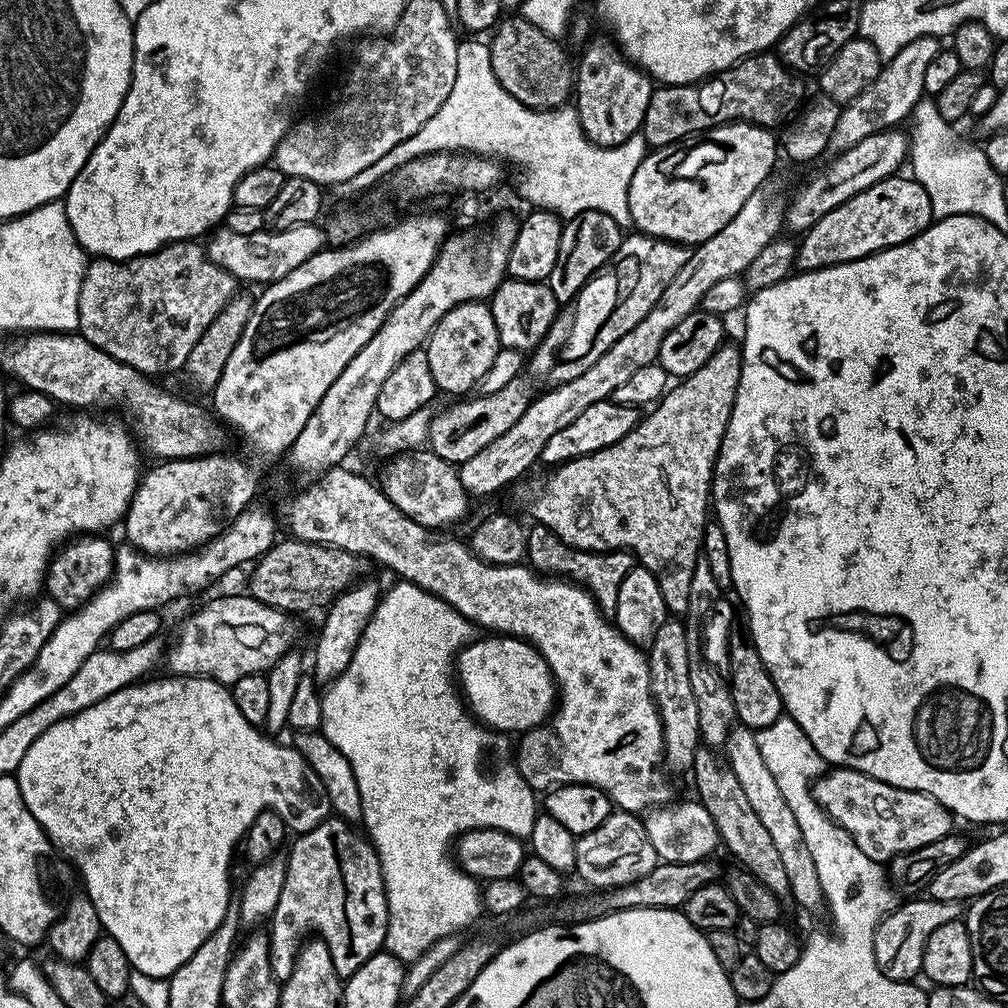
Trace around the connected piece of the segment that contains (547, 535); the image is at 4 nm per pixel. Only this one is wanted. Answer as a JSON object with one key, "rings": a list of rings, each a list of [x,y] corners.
{"rings":[[[533,523],[528,528],[527,563],[537,573],[555,574],[560,578],[567,578],[580,587],[585,588],[596,600],[596,605],[605,614],[615,613],[618,606],[618,586],[622,586],[622,578],[630,574],[632,568],[637,567],[638,561],[630,552],[587,552],[581,548],[570,546],[562,542],[544,524]]]}

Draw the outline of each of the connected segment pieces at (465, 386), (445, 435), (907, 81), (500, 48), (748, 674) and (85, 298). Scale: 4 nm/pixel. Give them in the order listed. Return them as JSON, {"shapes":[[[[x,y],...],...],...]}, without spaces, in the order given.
{"shapes":[[[[484,302],[459,304],[457,308],[445,314],[442,322],[438,322],[438,326],[426,341],[426,351],[430,358],[430,374],[434,374],[437,389],[441,393],[471,393],[479,385],[486,370],[490,370],[500,349],[500,339],[498,330],[494,326],[491,307]]],[[[521,374],[506,382],[502,390],[494,390],[494,394],[460,398],[457,399],[460,400],[457,404],[452,404],[441,412],[437,411],[428,431],[427,447],[447,464],[459,466],[470,462],[470,458],[474,458],[478,450],[486,450],[486,446],[490,446],[494,438],[502,438],[502,434],[506,434],[506,430],[510,430],[510,426],[514,426],[514,422],[518,422],[522,414],[526,414],[534,399],[532,384],[526,377],[527,375]]],[[[934,36],[914,38],[914,42],[902,46],[902,50],[898,50],[898,54],[894,54],[894,58],[890,58],[881,67],[878,78],[874,78],[874,82],[870,82],[870,86],[866,86],[866,90],[862,90],[858,98],[839,109],[837,124],[830,134],[827,151],[839,154],[854,146],[854,142],[870,138],[870,134],[903,125],[903,120],[905,123],[911,117],[914,106],[925,95],[926,66],[941,50],[941,41]]],[[[520,14],[505,15],[491,33],[488,49],[494,78],[527,108],[565,107],[574,92],[573,61],[568,61],[563,46],[551,31],[541,28],[535,19],[516,15]]],[[[742,606],[737,607],[736,617],[728,624],[728,644],[728,664],[732,667],[730,683],[732,685],[732,697],[734,698],[737,721],[743,727],[753,730],[759,730],[778,722],[781,716],[785,715],[784,703],[778,694],[778,686],[774,686],[774,678],[770,678],[758,650],[752,645],[752,631],[748,629],[748,612]]],[[[179,240],[173,244],[167,244],[166,247],[160,248],[156,252],[151,252],[145,256],[135,256],[129,260],[96,258],[85,267],[84,277],[80,283],[80,293],[78,294],[78,322],[80,326],[78,332],[79,335],[86,338],[86,342],[98,346],[98,350],[106,350],[106,354],[110,354],[110,358],[143,372],[149,378],[160,378],[163,372],[177,371],[179,373],[183,369],[184,363],[190,358],[190,350],[194,350],[194,342],[198,342],[198,338],[202,338],[206,326],[210,326],[210,322],[214,322],[214,318],[218,318],[218,314],[226,306],[226,302],[230,302],[230,298],[235,296],[237,291],[238,281],[236,277],[231,276],[222,266],[218,266],[208,257],[203,243],[192,240]]]]}

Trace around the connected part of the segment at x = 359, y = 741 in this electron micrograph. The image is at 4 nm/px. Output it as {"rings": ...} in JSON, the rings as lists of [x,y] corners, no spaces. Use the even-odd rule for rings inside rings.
{"rings":[[[400,580],[396,582],[396,585],[392,589],[385,591],[379,599],[379,604],[376,608],[376,612],[369,620],[369,624],[365,628],[365,632],[361,636],[361,640],[358,642],[357,649],[354,650],[353,660],[350,662],[348,667],[343,674],[341,674],[335,681],[327,685],[326,691],[323,693],[322,699],[324,705],[322,706],[322,718],[324,723],[322,725],[322,731],[324,736],[331,742],[332,745],[336,747],[337,753],[343,759],[350,762],[350,766],[354,770],[354,778],[358,778],[358,790],[362,794],[362,814],[364,815],[362,821],[363,831],[366,833],[369,840],[372,841],[372,847],[376,849],[378,858],[380,859],[380,869],[382,870],[382,878],[384,879],[384,893],[388,899],[388,933],[384,936],[384,948],[392,956],[397,956],[405,965],[410,965],[415,962],[418,958],[422,958],[422,954],[426,950],[430,950],[430,946],[434,946],[434,942],[438,942],[442,938],[447,936],[455,936],[457,934],[463,933],[463,928],[468,928],[472,923],[475,922],[479,916],[482,916],[482,888],[481,885],[472,876],[467,876],[465,872],[460,869],[460,865],[456,863],[453,853],[450,849],[453,847],[454,841],[462,835],[464,832],[469,832],[475,828],[493,828],[494,830],[506,830],[506,834],[514,834],[515,836],[521,838],[527,838],[528,835],[534,830],[534,822],[536,821],[538,815],[538,796],[534,789],[531,788],[529,784],[522,778],[520,769],[516,767],[515,763],[508,762],[508,764],[500,764],[497,766],[493,772],[487,772],[484,769],[484,751],[491,746],[492,743],[498,739],[497,733],[495,731],[489,730],[481,726],[476,717],[472,715],[471,711],[466,707],[466,701],[458,691],[457,681],[454,679],[454,665],[460,655],[460,649],[466,644],[471,644],[474,639],[474,626],[463,616],[458,614],[458,610],[454,610],[446,602],[442,602],[442,598],[438,598],[434,594],[430,594],[426,590],[422,590],[418,586],[414,586],[408,580]]]}

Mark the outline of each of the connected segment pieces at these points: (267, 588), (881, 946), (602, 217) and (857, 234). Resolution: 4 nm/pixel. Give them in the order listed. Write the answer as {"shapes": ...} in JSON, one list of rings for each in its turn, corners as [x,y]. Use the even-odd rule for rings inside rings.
{"shapes":[[[[295,538],[277,539],[269,552],[255,561],[247,591],[258,602],[280,612],[297,614],[311,608],[327,609],[342,593],[361,579],[365,561],[341,548],[311,544]]],[[[912,898],[893,908],[881,920],[872,939],[872,949],[878,970],[882,970],[882,974],[886,974],[886,978],[891,980],[908,982],[916,978],[916,975],[919,977],[924,966],[924,951],[930,934],[934,934],[938,926],[951,920],[961,919],[961,916],[960,904],[931,898]]],[[[598,210],[584,212],[564,224],[562,242],[558,246],[558,262],[554,262],[554,270],[550,270],[546,281],[557,302],[571,305],[589,278],[595,276],[615,257],[616,251],[620,249],[620,232],[622,225],[614,222],[610,214],[602,214]]],[[[897,174],[862,190],[862,194],[854,194],[854,198],[842,202],[842,206],[830,210],[830,214],[818,218],[818,222],[814,222],[814,226],[803,233],[801,240],[804,241],[799,241],[795,267],[802,272],[813,272],[819,268],[860,260],[863,256],[872,256],[875,252],[882,251],[883,248],[893,248],[914,239],[933,223],[930,194],[926,194],[926,190],[922,190],[922,186],[916,180],[904,174]]]]}

